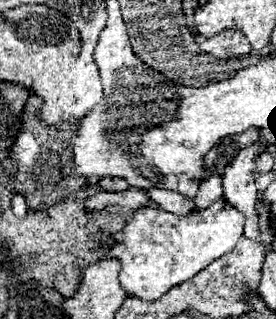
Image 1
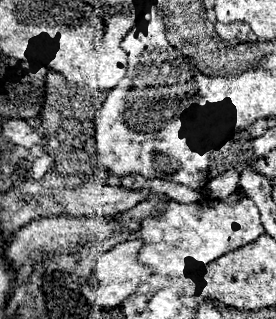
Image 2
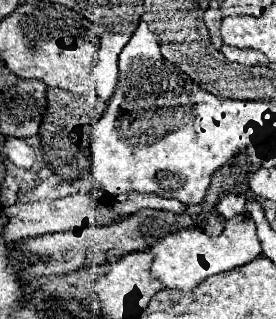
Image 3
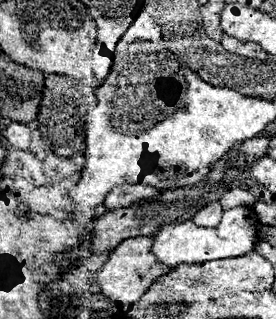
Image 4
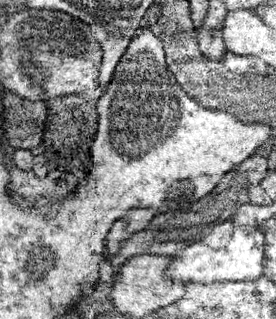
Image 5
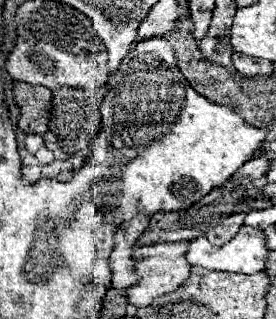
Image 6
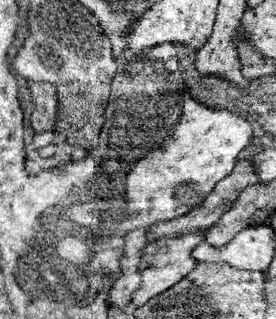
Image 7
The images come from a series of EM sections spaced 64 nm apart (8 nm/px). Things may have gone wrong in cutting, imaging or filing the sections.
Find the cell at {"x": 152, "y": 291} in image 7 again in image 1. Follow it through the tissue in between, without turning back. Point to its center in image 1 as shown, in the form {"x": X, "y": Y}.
{"x": 93, "y": 309}

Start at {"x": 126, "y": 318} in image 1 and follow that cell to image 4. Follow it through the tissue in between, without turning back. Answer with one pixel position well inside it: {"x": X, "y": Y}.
{"x": 192, "y": 297}

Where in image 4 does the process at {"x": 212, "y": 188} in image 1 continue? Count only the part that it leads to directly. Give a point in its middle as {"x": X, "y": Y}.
{"x": 236, "y": 197}

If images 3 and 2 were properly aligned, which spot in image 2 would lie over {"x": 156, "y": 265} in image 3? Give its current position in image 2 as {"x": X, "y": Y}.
{"x": 161, "y": 246}

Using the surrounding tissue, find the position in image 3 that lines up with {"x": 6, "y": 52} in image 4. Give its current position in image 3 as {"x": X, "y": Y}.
{"x": 9, "y": 68}

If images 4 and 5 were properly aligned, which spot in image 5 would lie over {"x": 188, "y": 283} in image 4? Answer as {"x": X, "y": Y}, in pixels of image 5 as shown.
{"x": 197, "y": 309}

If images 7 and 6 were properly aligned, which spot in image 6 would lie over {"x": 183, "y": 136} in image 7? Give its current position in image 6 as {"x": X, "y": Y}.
{"x": 183, "y": 130}

